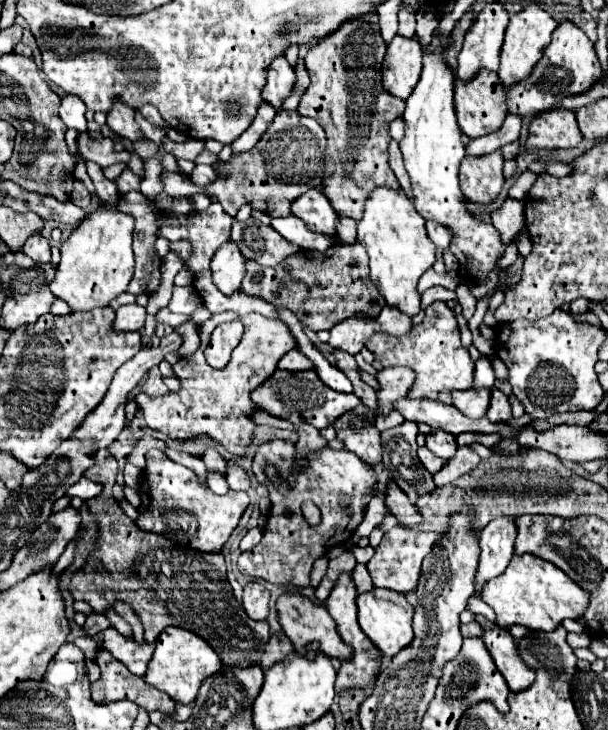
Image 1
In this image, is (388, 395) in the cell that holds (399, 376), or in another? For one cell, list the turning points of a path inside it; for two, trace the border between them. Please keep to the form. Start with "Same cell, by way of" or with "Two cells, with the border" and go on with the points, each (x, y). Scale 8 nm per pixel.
Same cell, by way of (392, 383)

